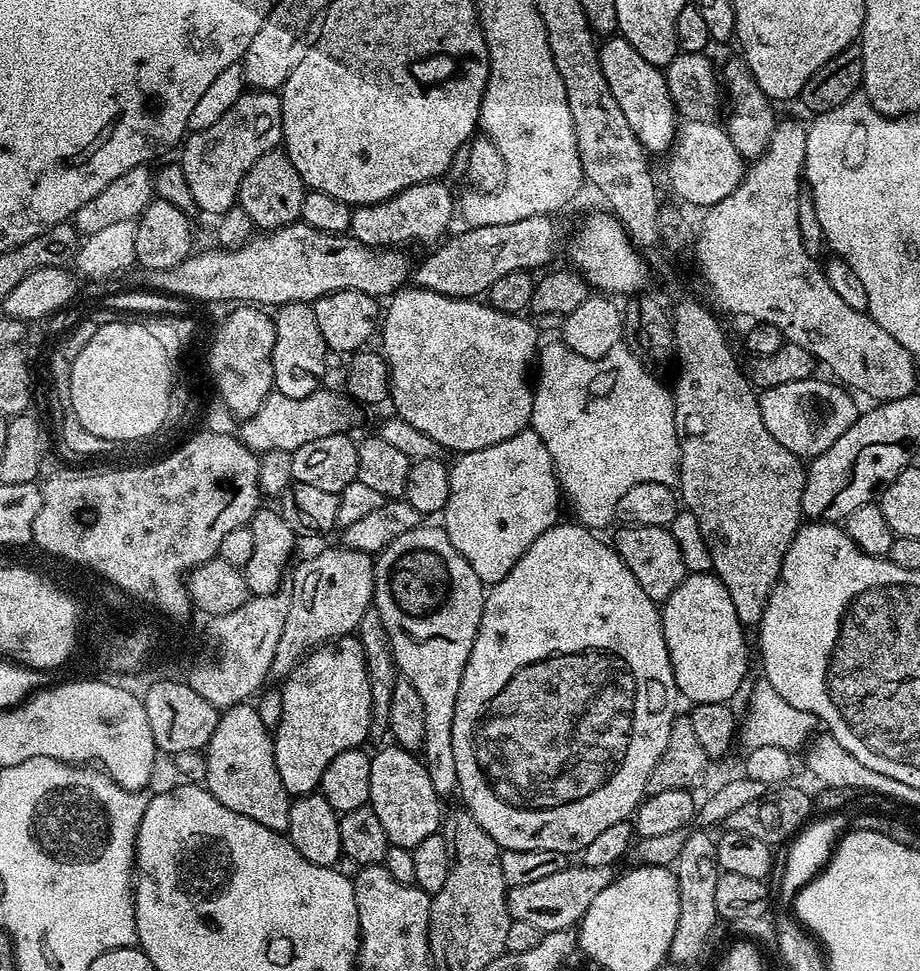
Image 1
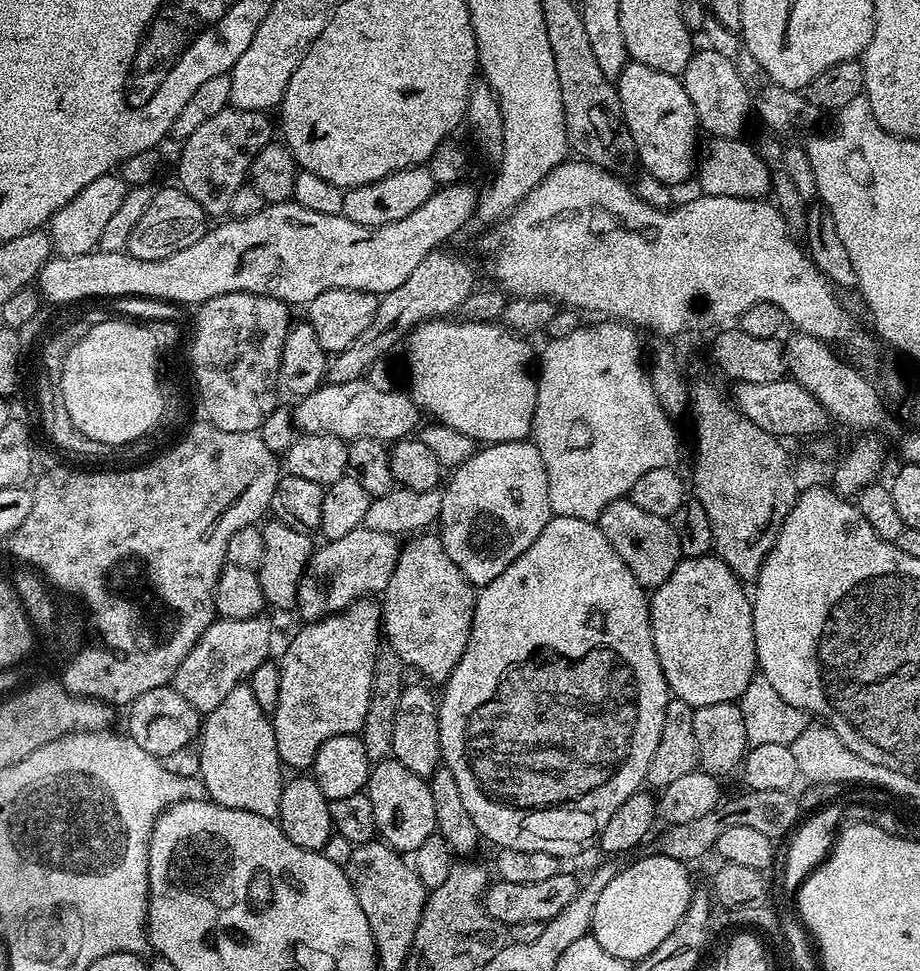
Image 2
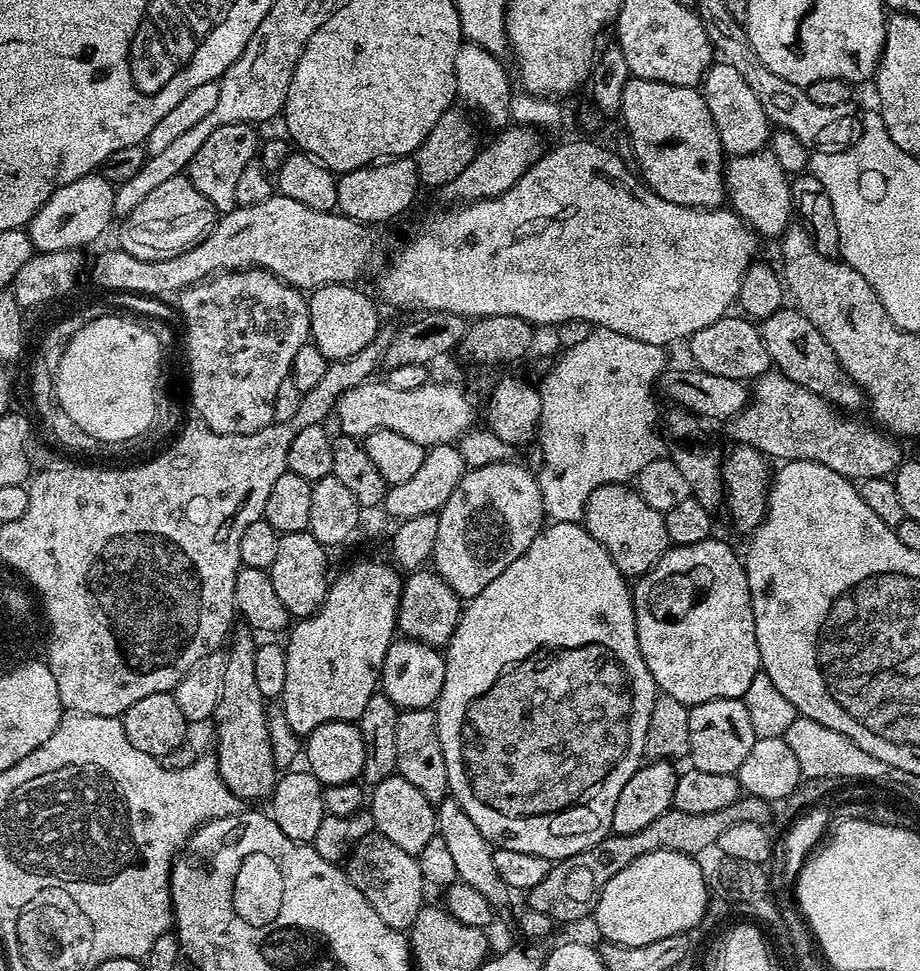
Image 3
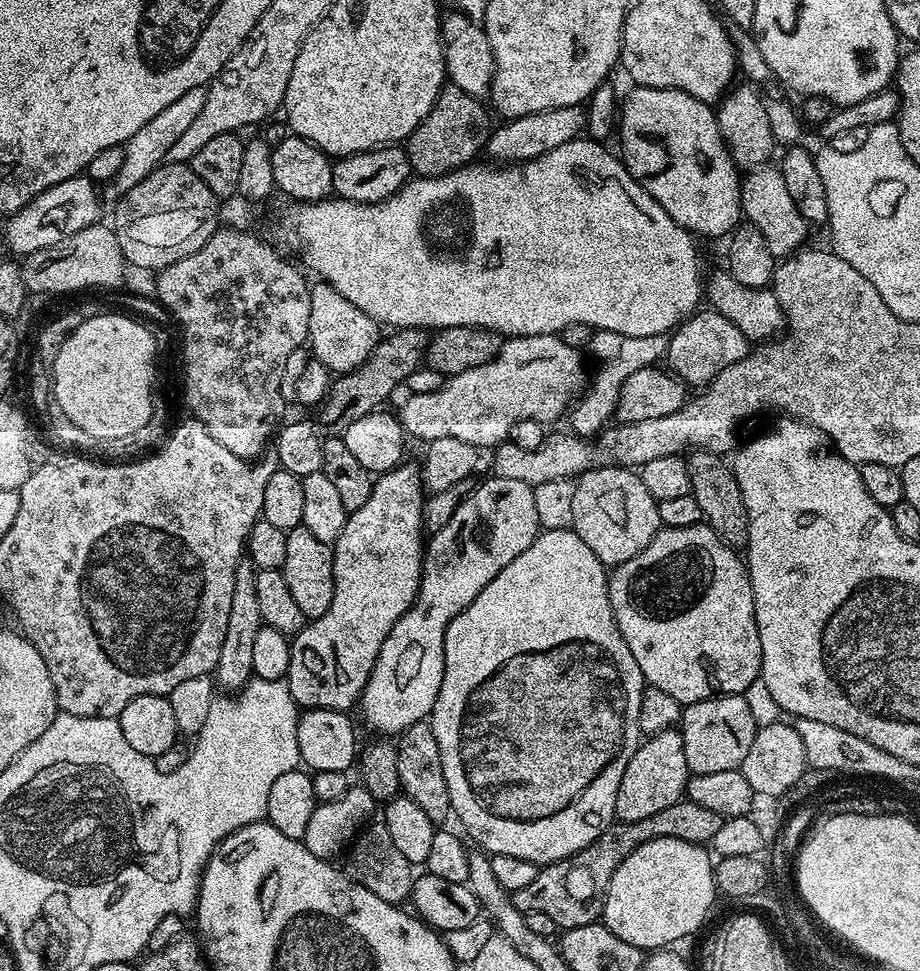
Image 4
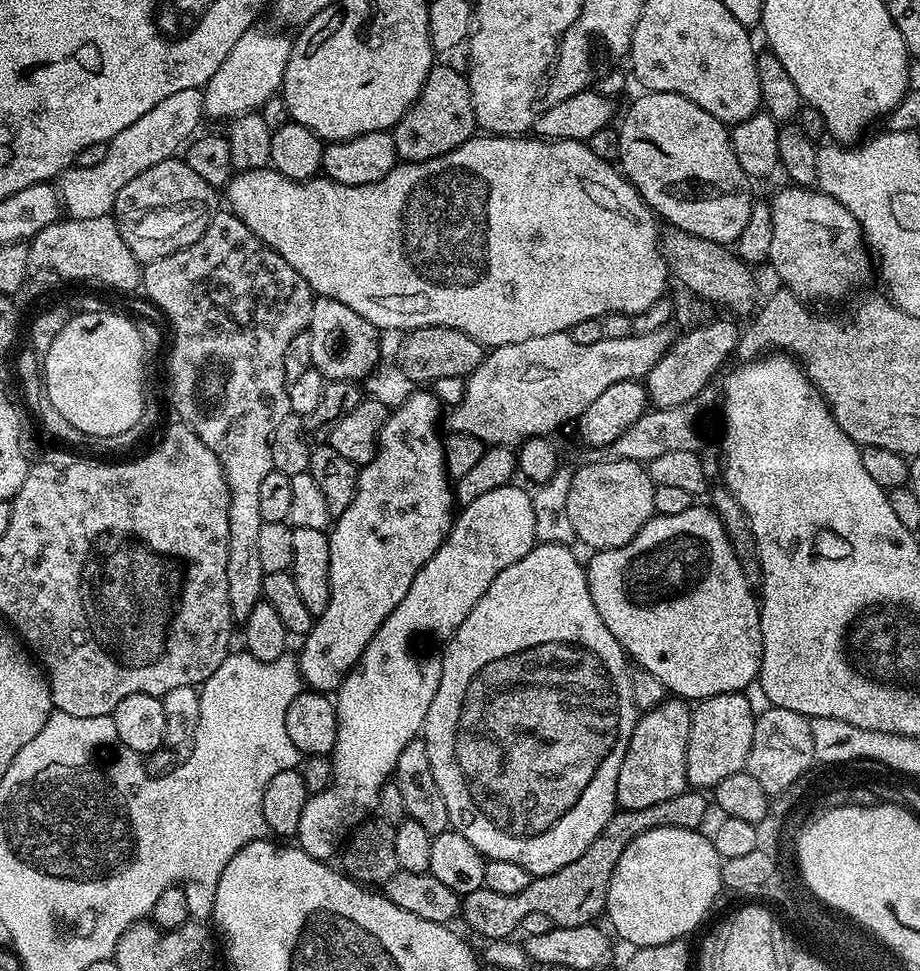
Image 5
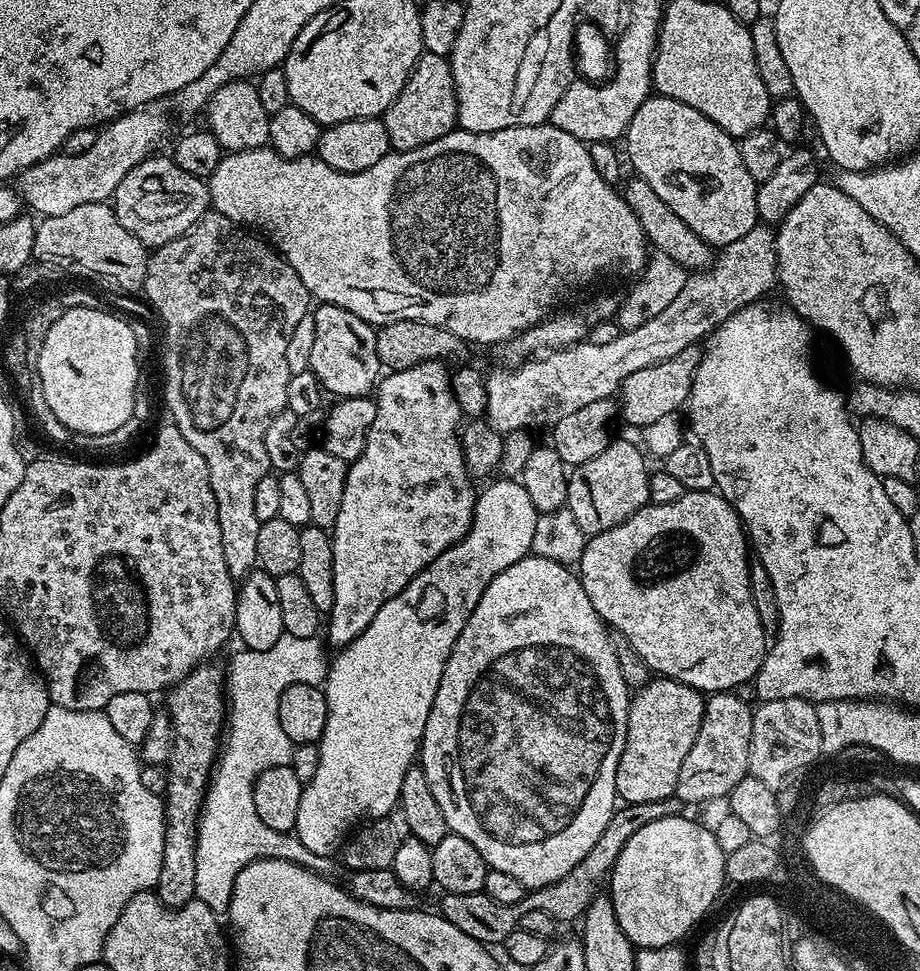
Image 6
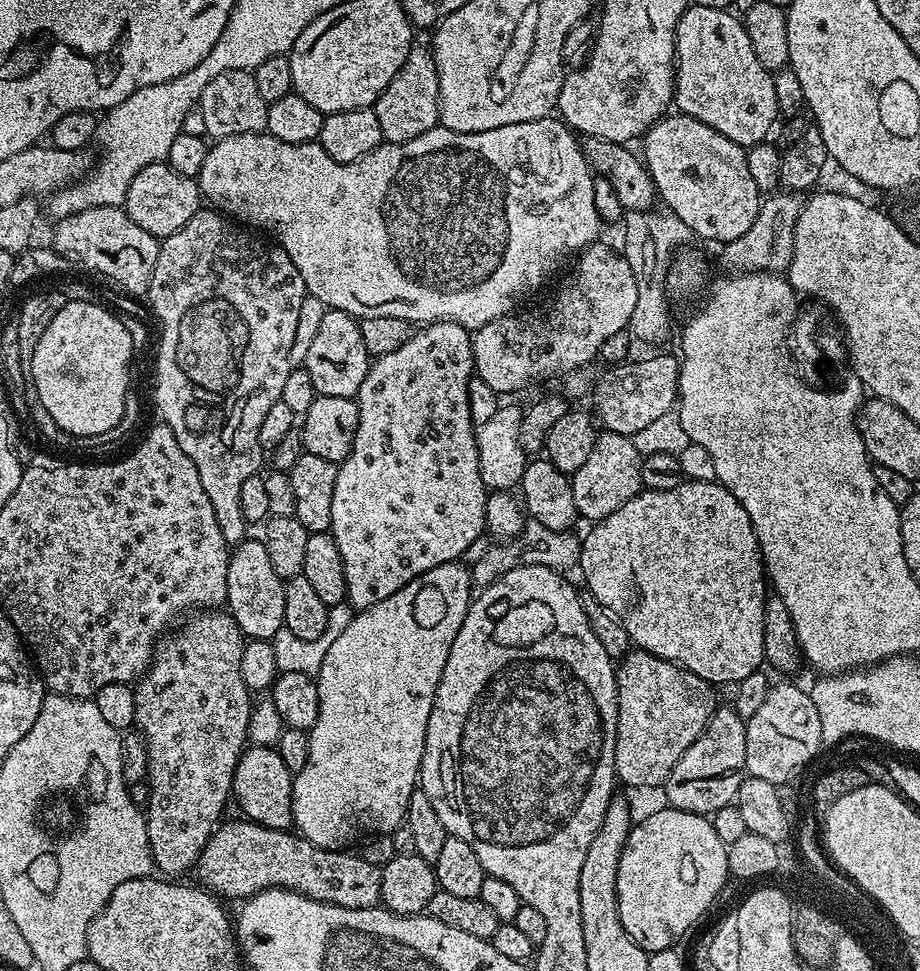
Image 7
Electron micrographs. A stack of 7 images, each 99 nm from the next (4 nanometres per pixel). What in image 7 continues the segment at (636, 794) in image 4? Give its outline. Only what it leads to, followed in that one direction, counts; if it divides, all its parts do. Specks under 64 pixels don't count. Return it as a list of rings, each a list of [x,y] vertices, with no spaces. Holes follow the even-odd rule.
[[[643,650],[629,651],[616,670],[618,730],[616,778],[628,788],[663,789],[678,758],[690,750],[718,707],[718,692],[698,674]]]

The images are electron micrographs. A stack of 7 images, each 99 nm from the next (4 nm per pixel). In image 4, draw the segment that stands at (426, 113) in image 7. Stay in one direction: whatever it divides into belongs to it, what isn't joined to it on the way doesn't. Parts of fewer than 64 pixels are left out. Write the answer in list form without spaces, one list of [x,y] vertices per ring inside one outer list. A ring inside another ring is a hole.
[[[448,84],[440,92],[430,114],[404,142],[407,160],[415,175],[436,177],[471,163],[485,147],[492,130],[483,101]]]

